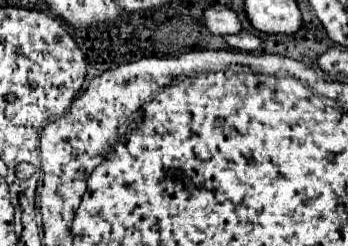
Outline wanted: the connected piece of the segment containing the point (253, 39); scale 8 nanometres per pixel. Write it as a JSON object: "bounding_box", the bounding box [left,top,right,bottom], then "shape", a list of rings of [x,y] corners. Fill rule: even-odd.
{"bounding_box":[224,30,262,52],"shape":[[[242,30],[242,32],[238,32],[238,34],[232,34],[232,36],[224,36],[224,40],[226,40],[226,44],[228,44],[230,48],[246,50],[246,52],[254,52],[254,50],[258,50],[258,48],[262,46],[260,36],[256,36],[256,34],[252,34],[252,32],[246,32],[246,30]]]}

